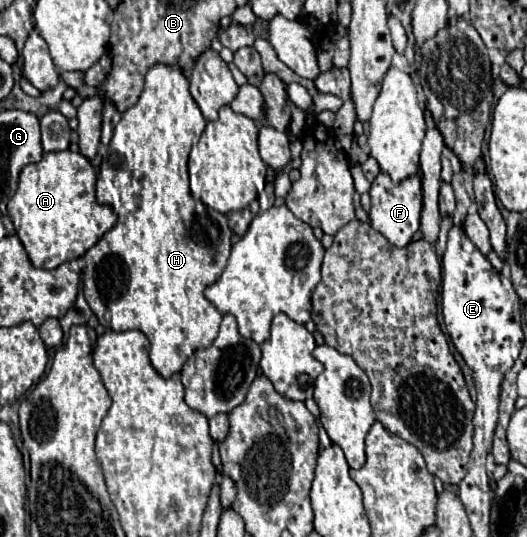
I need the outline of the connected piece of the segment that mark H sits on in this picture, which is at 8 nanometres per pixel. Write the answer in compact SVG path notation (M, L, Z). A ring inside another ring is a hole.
M158 64L146 74L146 86L138 104L122 114L98 168L98 202L112 206L118 222L84 254L84 296L102 326L106 326L108 310L112 330L140 330L146 334L150 340L150 362L162 378L178 374L196 350L208 348L208 344L216 340L222 322L222 314L206 300L204 290L214 284L226 268L232 248L232 230L224 214L204 206L200 200L196 200L196 204L188 188L188 152L204 132L204 126L206 120L188 92L188 80L182 70ZM202 234L212 240L216 238L216 244L212 244L212 248L196 244L196 240L204 238Z

